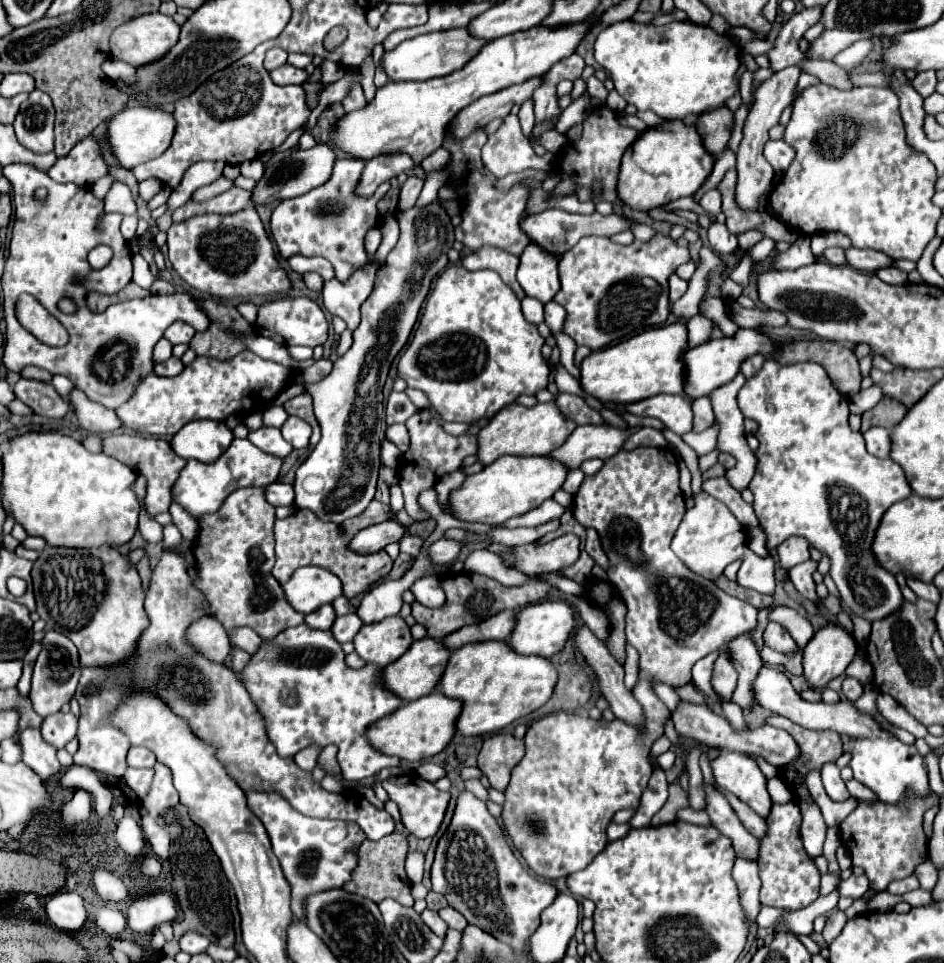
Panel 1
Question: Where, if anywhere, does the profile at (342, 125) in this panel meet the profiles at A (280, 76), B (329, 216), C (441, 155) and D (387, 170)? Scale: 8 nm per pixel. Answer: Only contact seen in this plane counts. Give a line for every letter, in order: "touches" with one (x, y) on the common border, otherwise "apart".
A: apart
B: touches (357, 158)
C: touches (429, 154)
D: touches (392, 154)

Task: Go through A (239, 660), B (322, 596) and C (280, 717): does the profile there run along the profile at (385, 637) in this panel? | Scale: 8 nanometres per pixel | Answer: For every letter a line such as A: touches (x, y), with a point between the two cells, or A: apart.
A: apart
B: apart
C: touches (375, 664)

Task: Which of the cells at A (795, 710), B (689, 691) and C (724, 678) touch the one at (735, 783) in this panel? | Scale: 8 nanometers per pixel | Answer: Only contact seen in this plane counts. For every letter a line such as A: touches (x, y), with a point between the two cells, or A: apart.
A: apart
B: apart
C: apart

